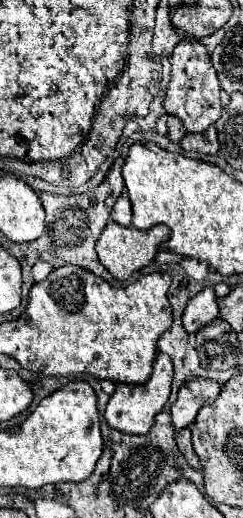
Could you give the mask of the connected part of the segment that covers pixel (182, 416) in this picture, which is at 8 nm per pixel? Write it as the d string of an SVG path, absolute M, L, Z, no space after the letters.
M191 380L181 386L175 404L171 406L171 424L179 432L195 422L197 412L219 396L219 384L211 380Z

